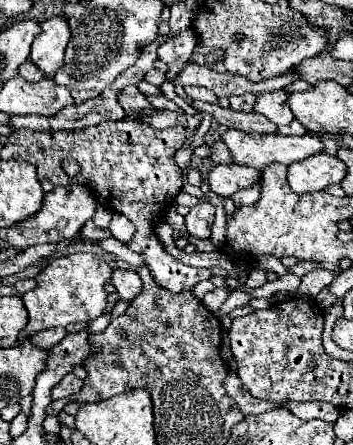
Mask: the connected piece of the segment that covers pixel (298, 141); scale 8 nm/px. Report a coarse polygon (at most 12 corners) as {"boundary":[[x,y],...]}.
{"boundary":[[227,129],[233,163],[263,169],[323,151],[307,133],[283,137]]}

